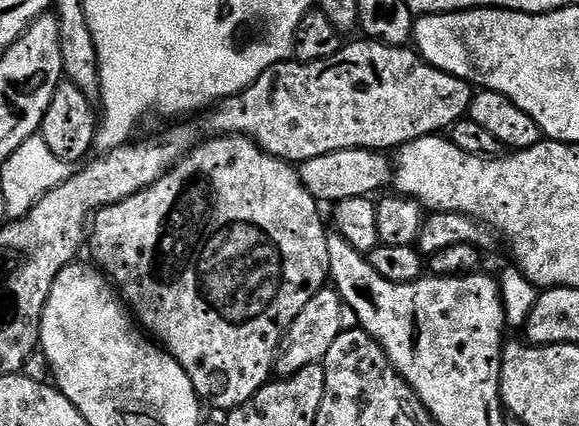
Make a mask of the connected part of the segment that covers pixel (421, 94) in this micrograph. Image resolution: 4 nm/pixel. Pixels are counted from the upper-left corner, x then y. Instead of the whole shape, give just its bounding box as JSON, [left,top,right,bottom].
[209,42,475,162]

